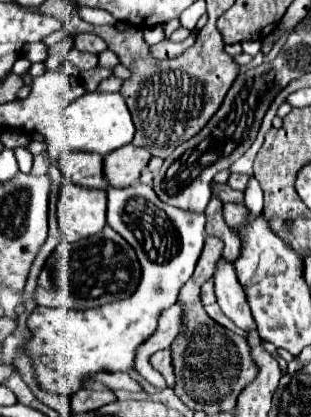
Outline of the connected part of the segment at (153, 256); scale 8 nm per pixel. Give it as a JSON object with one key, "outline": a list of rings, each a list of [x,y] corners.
{"outline":[[[144,183],[108,189],[108,225],[134,247],[142,265],[142,281],[134,297],[86,311],[36,307],[28,317],[32,339],[26,343],[26,351],[34,361],[38,383],[64,397],[74,395],[90,373],[132,369],[136,345],[154,333],[160,313],[176,303],[180,287],[194,273],[206,239],[204,213],[182,213],[160,201],[152,185]]]}

